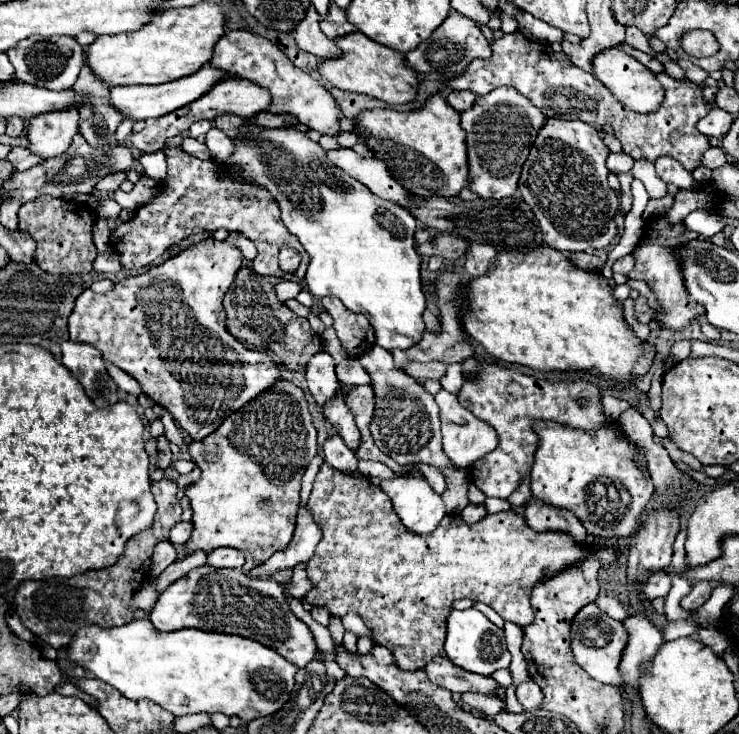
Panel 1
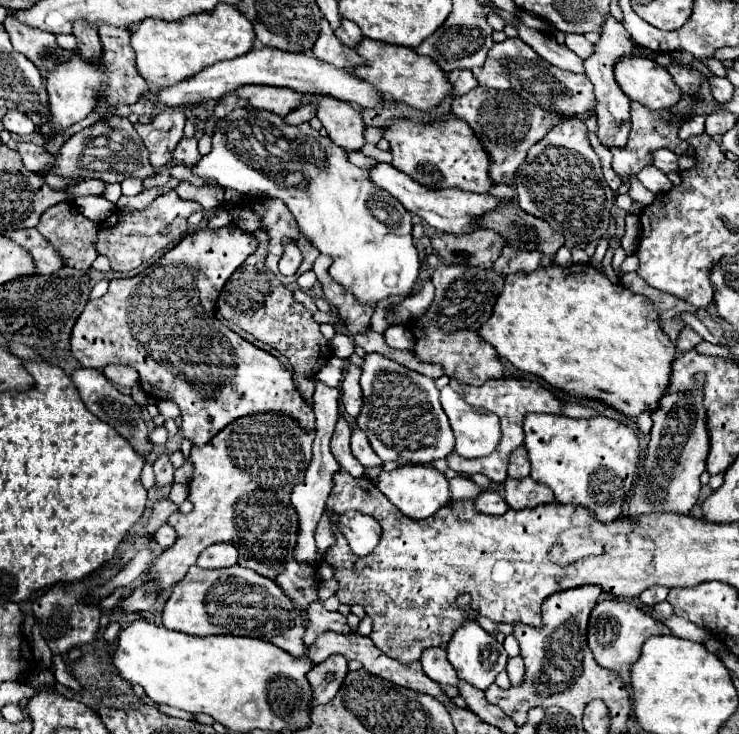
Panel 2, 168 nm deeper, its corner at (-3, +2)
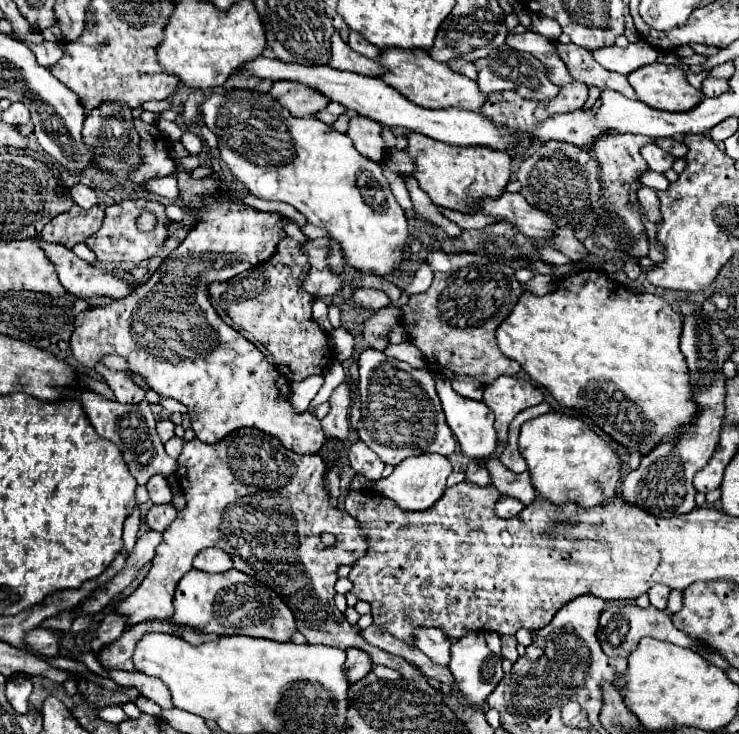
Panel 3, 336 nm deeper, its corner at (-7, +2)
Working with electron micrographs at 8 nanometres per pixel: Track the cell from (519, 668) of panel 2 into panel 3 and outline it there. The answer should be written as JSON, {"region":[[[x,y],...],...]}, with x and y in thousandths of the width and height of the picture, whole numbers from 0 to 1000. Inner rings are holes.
{"region":[[[677,866],[679,872],[679,894],[690,902],[701,899],[701,888],[698,888],[698,866]]]}

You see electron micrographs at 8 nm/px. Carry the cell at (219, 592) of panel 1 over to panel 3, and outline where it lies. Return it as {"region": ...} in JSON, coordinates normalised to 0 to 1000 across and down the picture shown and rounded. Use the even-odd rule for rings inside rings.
{"region":[[[257,777],[241,796],[235,812],[235,845],[265,856],[279,864],[295,866],[346,866],[373,875],[392,875],[392,866],[401,861],[398,839],[382,815],[363,798],[346,793],[341,785],[309,777],[300,782],[281,782],[271,777]]]}

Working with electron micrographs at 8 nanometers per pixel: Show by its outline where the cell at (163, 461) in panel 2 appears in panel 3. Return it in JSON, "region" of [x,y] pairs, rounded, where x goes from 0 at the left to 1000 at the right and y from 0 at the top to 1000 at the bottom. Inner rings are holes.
{"region":[[[217,649],[206,651],[206,654],[198,659],[198,665],[200,665],[200,673],[203,673],[203,684],[206,684],[206,687],[227,687],[227,684],[233,681],[230,662],[227,662],[227,657],[225,657],[222,651],[217,651]]]}

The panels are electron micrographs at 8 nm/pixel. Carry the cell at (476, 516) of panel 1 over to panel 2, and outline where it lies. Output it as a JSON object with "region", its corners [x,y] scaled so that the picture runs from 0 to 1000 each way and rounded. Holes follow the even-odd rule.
{"region":[[[650,670],[641,681],[641,692],[644,698],[652,698],[652,700],[677,703],[687,695],[687,687],[674,670]]]}

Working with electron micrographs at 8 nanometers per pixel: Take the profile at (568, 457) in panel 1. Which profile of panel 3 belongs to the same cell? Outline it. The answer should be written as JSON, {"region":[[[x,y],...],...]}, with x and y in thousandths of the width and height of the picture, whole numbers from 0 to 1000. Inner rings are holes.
{"region":[[[742,561],[714,572],[704,586],[701,608],[714,632],[720,662],[744,684],[758,687],[774,681],[798,692],[834,676],[834,662],[839,657],[836,621],[823,602],[806,594],[785,569]]]}

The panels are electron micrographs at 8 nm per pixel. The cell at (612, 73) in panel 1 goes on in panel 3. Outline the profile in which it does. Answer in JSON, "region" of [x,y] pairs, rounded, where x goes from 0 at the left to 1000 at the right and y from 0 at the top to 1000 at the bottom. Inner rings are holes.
{"region":[[[885,84],[850,101],[850,109],[863,136],[890,150],[931,153],[950,136],[950,125],[931,114],[926,95],[917,90]]]}

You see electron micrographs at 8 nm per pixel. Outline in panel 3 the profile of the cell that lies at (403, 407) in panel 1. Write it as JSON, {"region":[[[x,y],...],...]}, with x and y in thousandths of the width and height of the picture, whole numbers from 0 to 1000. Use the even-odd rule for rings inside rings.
{"region":[[[493,477],[487,493],[487,548],[490,569],[484,575],[484,594],[501,613],[506,613],[520,632],[536,635],[552,621],[590,616],[609,621],[617,610],[612,586],[606,583],[595,542],[587,529],[587,512],[582,504],[563,504],[549,493],[522,485],[514,477]]]}

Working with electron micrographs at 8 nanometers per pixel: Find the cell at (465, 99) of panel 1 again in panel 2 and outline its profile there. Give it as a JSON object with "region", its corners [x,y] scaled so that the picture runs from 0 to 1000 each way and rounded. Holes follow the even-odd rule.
{"region":[[[617,95],[612,101],[606,101],[606,112],[612,114],[612,123],[614,123],[614,131],[625,131],[625,128],[633,128],[636,123],[641,123],[647,117],[644,106],[639,104],[636,95]]]}

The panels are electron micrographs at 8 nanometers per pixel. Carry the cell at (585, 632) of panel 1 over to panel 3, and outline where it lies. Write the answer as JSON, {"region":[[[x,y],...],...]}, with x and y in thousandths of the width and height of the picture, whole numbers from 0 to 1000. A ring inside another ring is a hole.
{"region":[[[842,823],[842,826],[825,826],[823,831],[815,834],[812,853],[809,853],[809,875],[815,877],[815,886],[823,894],[844,894],[847,896],[863,880],[863,875],[871,866],[882,866],[882,869],[890,869],[890,872],[904,872],[904,875],[923,881],[953,881],[955,887],[965,888],[947,872],[939,872],[926,861],[915,858],[912,850],[909,850],[909,834],[904,834],[904,831],[888,831],[885,826],[863,828],[861,823]]]}

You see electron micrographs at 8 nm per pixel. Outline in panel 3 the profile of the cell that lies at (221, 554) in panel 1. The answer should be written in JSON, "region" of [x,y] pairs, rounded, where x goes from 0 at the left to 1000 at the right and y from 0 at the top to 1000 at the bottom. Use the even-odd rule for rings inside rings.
{"region":[[[276,747],[263,760],[263,774],[273,779],[306,779],[314,774],[314,763],[298,747]]]}

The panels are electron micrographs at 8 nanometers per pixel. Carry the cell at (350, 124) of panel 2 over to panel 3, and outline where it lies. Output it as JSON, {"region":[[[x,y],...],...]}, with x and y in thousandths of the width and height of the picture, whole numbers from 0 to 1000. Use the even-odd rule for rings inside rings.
{"region":[[[484,158],[474,163],[471,185],[476,188],[482,204],[506,221],[517,221],[522,213],[522,199],[517,191],[517,172],[501,161]]]}

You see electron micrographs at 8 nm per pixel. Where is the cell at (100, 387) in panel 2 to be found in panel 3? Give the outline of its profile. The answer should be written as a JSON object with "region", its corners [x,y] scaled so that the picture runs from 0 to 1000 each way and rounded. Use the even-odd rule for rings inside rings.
{"region":[[[111,534],[111,556],[116,569],[124,575],[124,583],[143,599],[154,602],[173,632],[176,646],[184,651],[184,659],[198,659],[206,649],[219,646],[227,651],[238,640],[238,627],[222,616],[222,605],[211,591],[211,572],[203,559],[203,548],[192,548],[187,553],[173,553],[162,548],[149,548],[130,534]]]}

